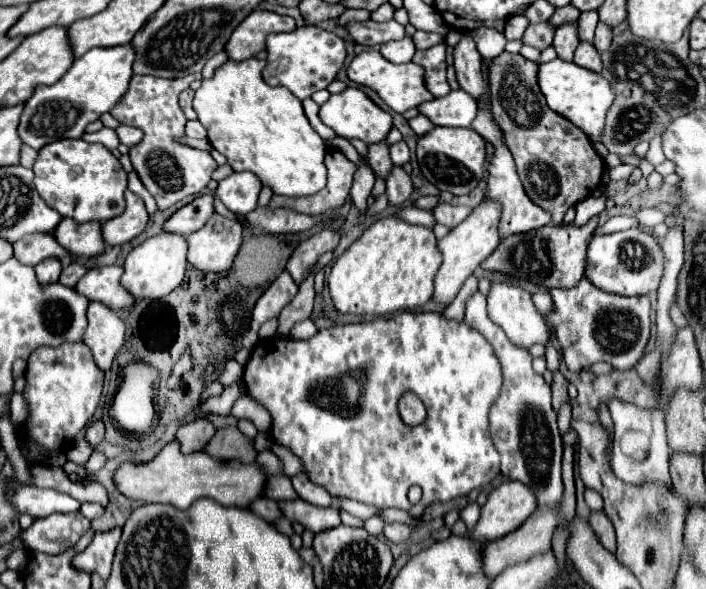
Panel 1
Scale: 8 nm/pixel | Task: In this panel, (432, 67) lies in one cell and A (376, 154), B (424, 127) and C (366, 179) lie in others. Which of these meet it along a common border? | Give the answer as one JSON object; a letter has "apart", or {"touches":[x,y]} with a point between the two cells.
{"A":"apart","B":"apart","C":"apart"}

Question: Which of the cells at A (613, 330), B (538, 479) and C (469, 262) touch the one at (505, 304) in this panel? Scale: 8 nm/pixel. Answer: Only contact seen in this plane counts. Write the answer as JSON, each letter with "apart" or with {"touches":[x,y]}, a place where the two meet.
{"A":{"touches":[546,323]},"B":{"touches":[501,327]},"C":"apart"}

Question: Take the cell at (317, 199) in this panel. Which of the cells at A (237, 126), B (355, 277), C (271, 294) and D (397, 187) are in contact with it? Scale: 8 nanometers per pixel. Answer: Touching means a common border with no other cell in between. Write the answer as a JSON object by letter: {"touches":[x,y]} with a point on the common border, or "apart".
{"A":{"touches":[316,191]},"B":"apart","C":"apart","D":"apart"}

